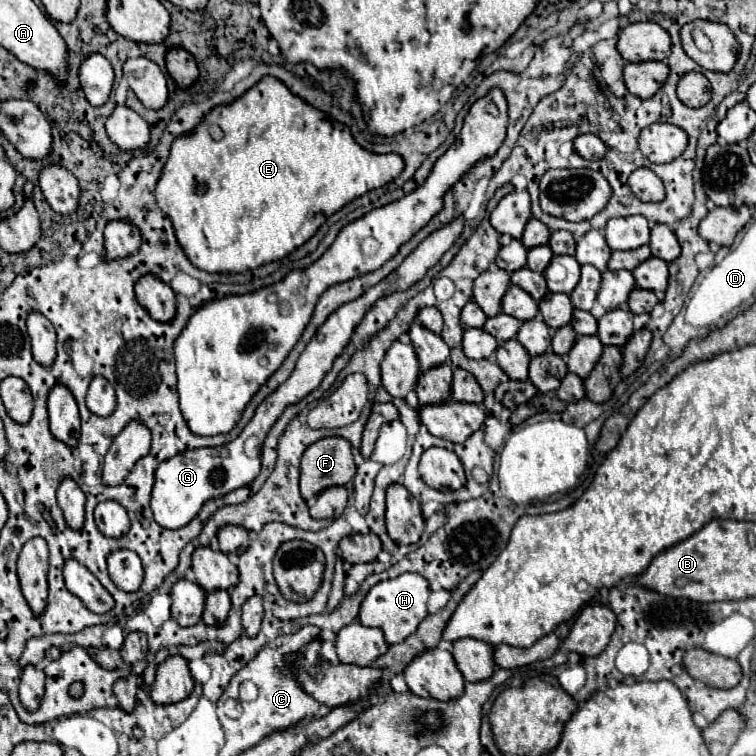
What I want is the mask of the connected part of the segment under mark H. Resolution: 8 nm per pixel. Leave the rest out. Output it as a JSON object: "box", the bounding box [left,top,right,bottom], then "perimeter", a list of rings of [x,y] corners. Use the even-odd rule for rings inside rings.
{"box":[359,573,429,645],"perimeter":[[[403,573],[395,579],[377,583],[365,597],[361,611],[359,611],[359,623],[367,627],[381,627],[385,633],[385,641],[389,645],[405,641],[417,625],[427,617],[427,601],[429,601],[429,581],[417,573]]]}

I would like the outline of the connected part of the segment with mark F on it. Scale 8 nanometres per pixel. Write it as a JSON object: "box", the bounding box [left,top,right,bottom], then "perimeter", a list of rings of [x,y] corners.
{"box":[301,437,355,501],"perimeter":[[[327,437],[309,445],[301,459],[301,497],[309,501],[329,487],[343,487],[355,477],[351,445],[343,437]]]}

